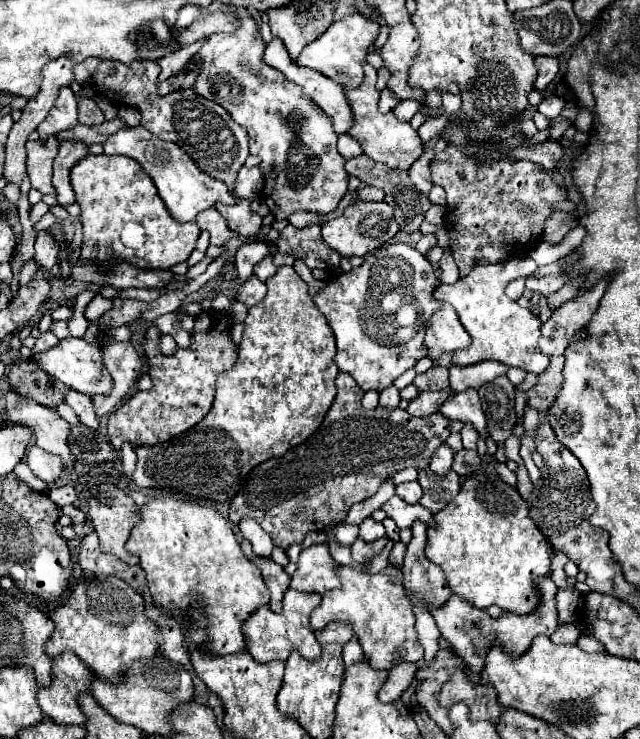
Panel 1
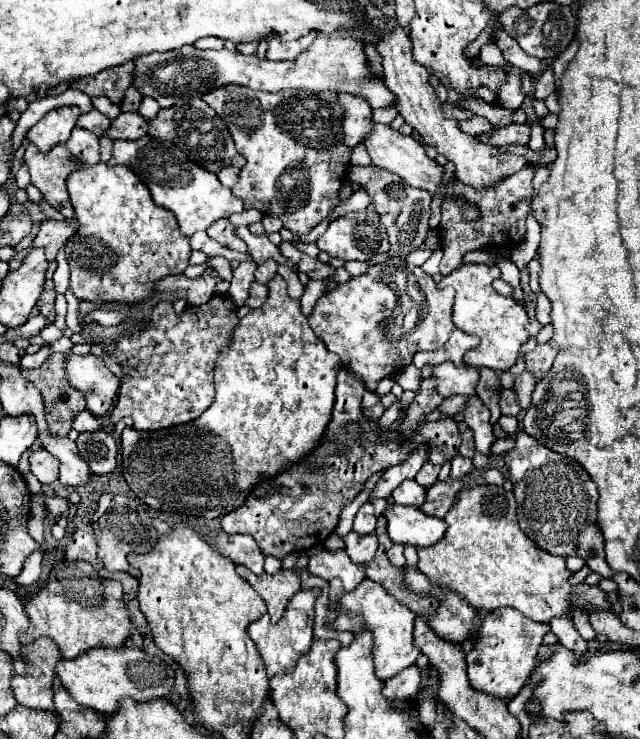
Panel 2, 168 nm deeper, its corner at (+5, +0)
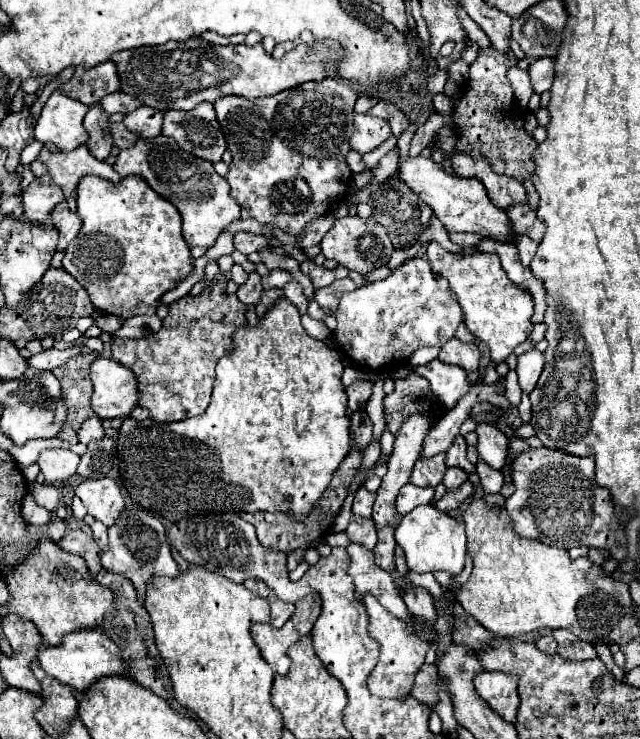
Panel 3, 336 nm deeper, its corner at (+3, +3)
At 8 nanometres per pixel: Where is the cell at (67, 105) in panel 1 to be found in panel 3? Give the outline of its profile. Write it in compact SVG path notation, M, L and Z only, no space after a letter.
M55 89L35 123L35 139L43 145L57 145L63 151L71 151L87 143L89 135L83 127L83 117L87 111L87 105Z

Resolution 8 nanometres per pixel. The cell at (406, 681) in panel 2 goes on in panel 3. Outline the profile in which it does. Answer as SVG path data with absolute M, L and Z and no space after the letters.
M423 665L423 669L415 677L415 685L413 685L413 693L411 693L415 699L419 699L419 703L427 705L429 709L433 709L439 703L435 679L437 679L437 667Z

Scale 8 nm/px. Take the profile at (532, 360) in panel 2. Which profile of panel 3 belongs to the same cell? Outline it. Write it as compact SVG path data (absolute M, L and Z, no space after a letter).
M531 349L531 351L517 357L515 371L517 371L519 385L521 385L523 393L531 393L535 389L535 383L543 371L543 365L545 365L543 353L539 353L537 349Z

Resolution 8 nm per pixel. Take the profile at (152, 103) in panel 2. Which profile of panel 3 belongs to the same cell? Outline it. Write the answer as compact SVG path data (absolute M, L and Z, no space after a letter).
M121 91L105 95L99 103L101 103L101 107L103 107L109 115L111 115L111 113L123 113L123 115L127 115L127 113L131 113L131 111L135 111L135 109L139 107L139 99L127 97L127 95L121 93Z

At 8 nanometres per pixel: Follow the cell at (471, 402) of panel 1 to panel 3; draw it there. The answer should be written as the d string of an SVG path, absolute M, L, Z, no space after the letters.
M479 425L477 435L479 435L477 445L479 457L493 469L501 471L509 463L509 439L505 437L503 431L499 431L493 425Z

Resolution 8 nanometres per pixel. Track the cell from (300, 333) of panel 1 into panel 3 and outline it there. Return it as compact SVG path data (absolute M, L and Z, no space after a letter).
M283 297L279 303L273 305L271 311L267 311L257 327L239 327L233 335L235 351L223 357L217 363L217 379L213 387L213 399L209 409L195 417L195 419L183 419L177 423L159 423L153 419L145 421L135 421L133 417L127 417L119 429L119 439L117 439L117 455L119 455L119 475L123 479L123 485L133 501L137 501L143 509L151 511L157 517L163 517L167 521L179 521L185 517L195 517L195 515L205 515L205 513L243 513L243 511L283 511L291 515L293 519L305 519L315 505L315 501L323 495L327 489L335 469L339 463L347 457L351 449L351 437L349 437L349 427L351 421L347 417L347 395L345 387L341 383L341 373L343 373L343 363L341 357L335 349L327 347L323 341L317 341L307 335L307 331L301 325L301 315L299 311Z

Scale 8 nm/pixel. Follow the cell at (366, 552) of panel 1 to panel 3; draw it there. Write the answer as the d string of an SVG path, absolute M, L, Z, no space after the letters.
M359 515L351 517L351 523L347 527L347 535L353 543L363 545L365 549L373 549L375 543L377 543L377 533L375 533L373 519L359 519Z

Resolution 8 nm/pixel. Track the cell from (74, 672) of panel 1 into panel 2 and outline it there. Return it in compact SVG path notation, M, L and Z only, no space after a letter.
M37 638L33 644L23 646L21 652L27 658L27 674L13 674L11 678L15 700L27 708L55 712L53 678L57 662L63 660L57 644L49 638Z

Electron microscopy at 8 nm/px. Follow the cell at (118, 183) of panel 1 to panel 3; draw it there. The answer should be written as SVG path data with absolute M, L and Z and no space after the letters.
M85 177L77 187L77 213L83 219L83 227L65 249L63 269L85 287L95 309L117 315L119 319L155 315L161 297L193 271L191 253L181 235L179 211L157 195L141 177L127 177L119 185L101 177Z

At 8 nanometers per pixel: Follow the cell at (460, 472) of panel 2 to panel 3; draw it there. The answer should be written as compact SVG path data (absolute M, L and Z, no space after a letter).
M451 467L445 471L445 477L443 477L443 485L447 491L455 491L457 487L461 487L463 483L467 481L467 473L459 467Z

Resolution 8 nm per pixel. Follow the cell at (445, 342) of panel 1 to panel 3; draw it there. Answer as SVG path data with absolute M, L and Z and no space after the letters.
M451 339L441 347L439 359L451 365L459 365L467 371L467 381L471 385L479 379L479 349L475 343L463 343L459 339Z

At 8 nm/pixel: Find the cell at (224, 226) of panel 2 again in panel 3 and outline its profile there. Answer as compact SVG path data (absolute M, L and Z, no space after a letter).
M247 231L235 233L233 243L235 243L235 249L241 251L243 255L251 255L253 251L259 251L259 247L269 247L269 239L253 235L253 233L247 233Z

